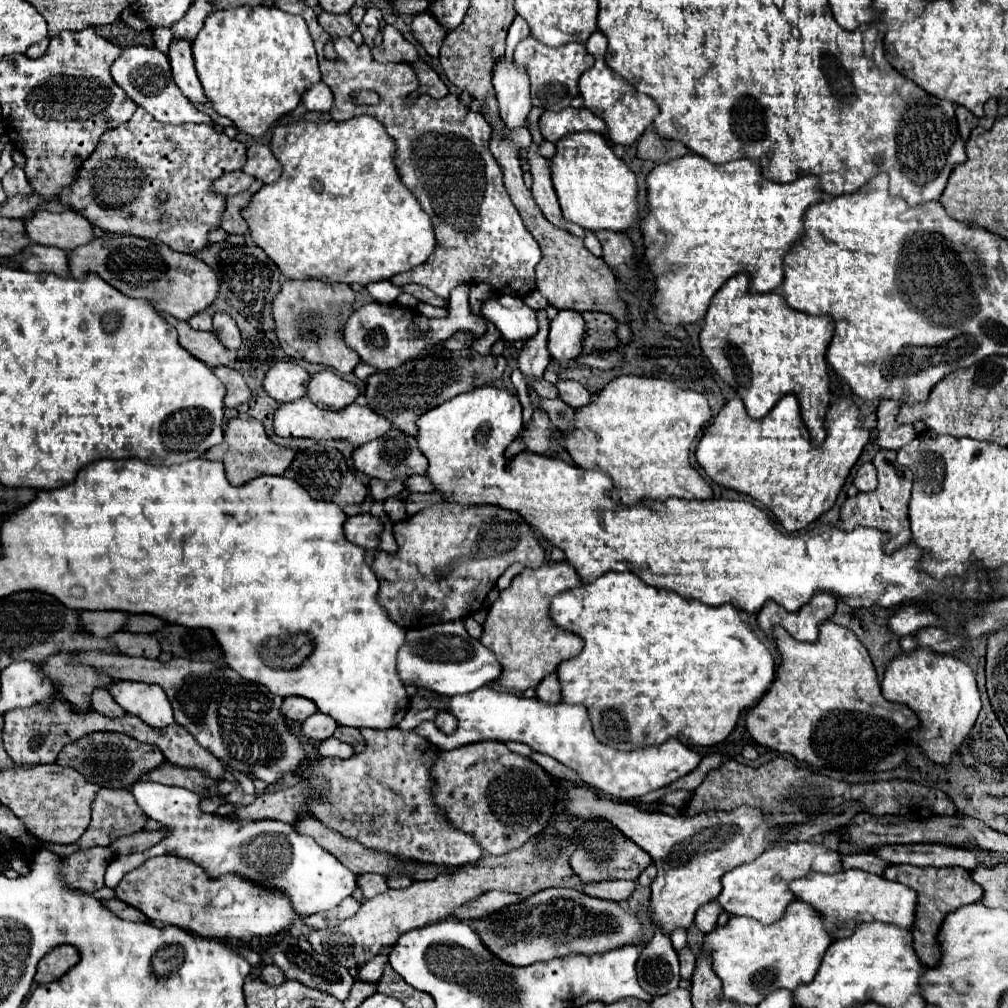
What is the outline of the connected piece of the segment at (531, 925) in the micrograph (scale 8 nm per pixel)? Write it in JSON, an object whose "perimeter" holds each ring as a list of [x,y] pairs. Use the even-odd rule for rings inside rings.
{"perimeter":[[[546,888],[522,902],[510,904],[488,918],[474,922],[474,932],[482,944],[510,966],[530,966],[540,960],[562,958],[568,954],[600,954],[624,944],[640,944],[642,926],[638,916],[622,904],[590,898],[580,890]]]}

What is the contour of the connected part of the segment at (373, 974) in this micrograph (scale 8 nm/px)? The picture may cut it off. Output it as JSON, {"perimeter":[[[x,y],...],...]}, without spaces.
{"perimeter":[[[378,954],[374,956],[370,962],[366,962],[362,968],[358,968],[358,976],[356,980],[362,980],[362,982],[378,982],[380,976],[382,976],[382,970],[388,962],[388,956],[386,954]]]}

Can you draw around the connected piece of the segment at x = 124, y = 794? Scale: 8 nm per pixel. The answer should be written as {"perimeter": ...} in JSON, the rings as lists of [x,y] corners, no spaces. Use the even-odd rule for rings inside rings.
{"perimeter":[[[102,788],[98,792],[96,800],[94,800],[94,806],[92,806],[92,822],[90,822],[88,830],[82,834],[82,838],[78,842],[74,842],[71,845],[60,845],[39,841],[30,835],[21,836],[19,841],[24,845],[43,847],[54,852],[60,858],[66,858],[66,856],[76,852],[76,850],[86,850],[86,848],[94,848],[94,846],[108,846],[110,842],[114,842],[120,836],[128,836],[128,834],[140,832],[140,830],[144,830],[146,822],[148,822],[148,816],[138,808],[138,804],[136,804],[136,800],[134,800],[130,790],[108,790],[108,788]]]}

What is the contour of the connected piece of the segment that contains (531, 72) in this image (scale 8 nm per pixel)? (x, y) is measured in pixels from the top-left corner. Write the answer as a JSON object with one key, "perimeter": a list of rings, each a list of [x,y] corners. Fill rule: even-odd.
{"perimeter":[[[528,36],[526,40],[522,40],[516,46],[514,62],[528,72],[532,104],[538,108],[544,108],[544,110],[554,110],[554,112],[570,106],[570,102],[578,94],[578,78],[594,66],[594,58],[586,52],[584,44],[570,42],[570,44],[564,44],[558,48],[550,48],[532,36]]]}

